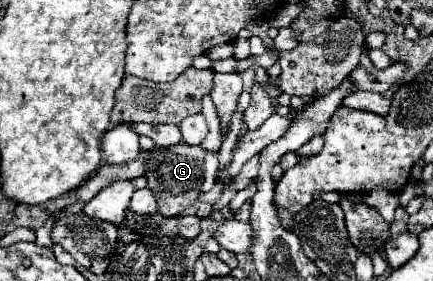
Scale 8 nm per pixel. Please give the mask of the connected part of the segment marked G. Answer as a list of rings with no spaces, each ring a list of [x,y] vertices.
[[[177,143],[171,147],[153,147],[151,161],[147,161],[147,187],[155,193],[159,213],[163,217],[175,217],[183,213],[201,193],[203,185],[203,155],[201,147],[193,147],[187,143]]]

